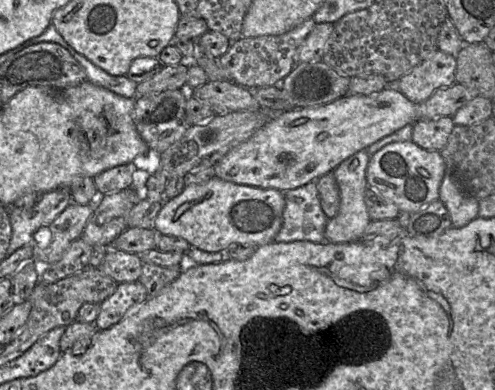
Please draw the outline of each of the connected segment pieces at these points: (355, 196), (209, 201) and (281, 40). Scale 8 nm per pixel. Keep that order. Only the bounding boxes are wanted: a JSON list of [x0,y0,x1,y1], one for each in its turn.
[[325,149,371,243],[152,177,284,252],[219,17,315,90]]

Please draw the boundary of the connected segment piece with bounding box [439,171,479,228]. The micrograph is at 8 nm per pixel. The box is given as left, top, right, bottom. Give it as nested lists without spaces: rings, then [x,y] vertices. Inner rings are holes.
[[[451,172],[442,180],[439,199],[450,214],[452,227],[460,228],[479,217],[479,200],[469,195]]]

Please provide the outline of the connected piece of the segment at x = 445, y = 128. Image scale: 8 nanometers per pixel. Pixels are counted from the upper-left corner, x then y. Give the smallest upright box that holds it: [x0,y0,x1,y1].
[412,116,454,151]

